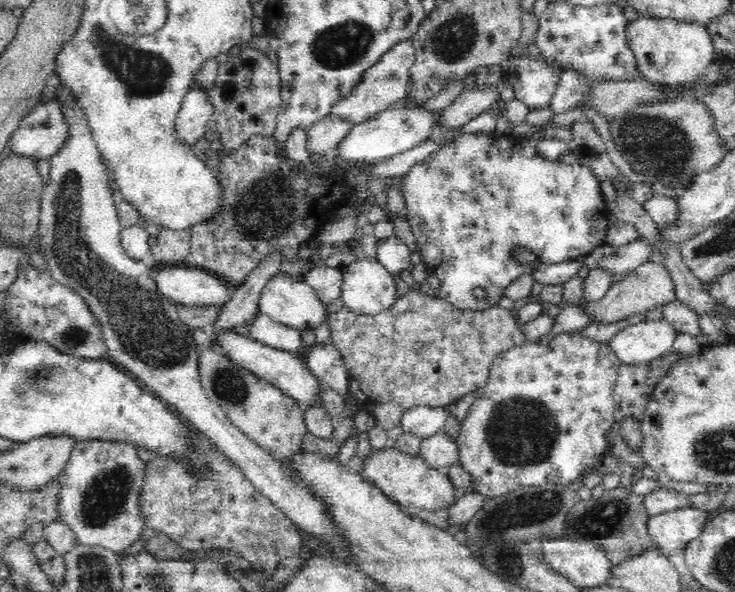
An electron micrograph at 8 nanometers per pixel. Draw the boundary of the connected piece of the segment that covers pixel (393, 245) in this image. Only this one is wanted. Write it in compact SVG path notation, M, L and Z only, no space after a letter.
M395 234L378 241L376 259L393 274L411 269L411 254L411 249Z

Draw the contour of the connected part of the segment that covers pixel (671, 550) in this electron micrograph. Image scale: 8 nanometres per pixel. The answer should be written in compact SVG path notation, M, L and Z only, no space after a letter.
M683 507L671 512L664 512L658 516L649 516L648 530L653 542L653 549L658 549L667 558L681 555L686 546L703 534L704 527L708 524L708 514L696 508Z

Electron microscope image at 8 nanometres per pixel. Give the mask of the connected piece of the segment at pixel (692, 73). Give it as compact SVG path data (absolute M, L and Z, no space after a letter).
M639 17L629 22L625 35L636 60L637 75L655 85L674 87L697 81L716 58L712 34L700 22Z

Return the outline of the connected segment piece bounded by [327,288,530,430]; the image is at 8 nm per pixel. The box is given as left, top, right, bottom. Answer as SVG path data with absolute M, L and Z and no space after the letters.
M411 288L380 314L356 314L344 306L337 312L329 313L327 321L331 342L340 351L348 369L348 393L356 399L364 413L376 419L379 428L386 430L400 426L404 413L413 406L447 407L465 394L480 393L487 383L495 357L530 342L523 331L523 324L512 309L496 306L487 311L464 310L440 297L423 294L419 288Z

